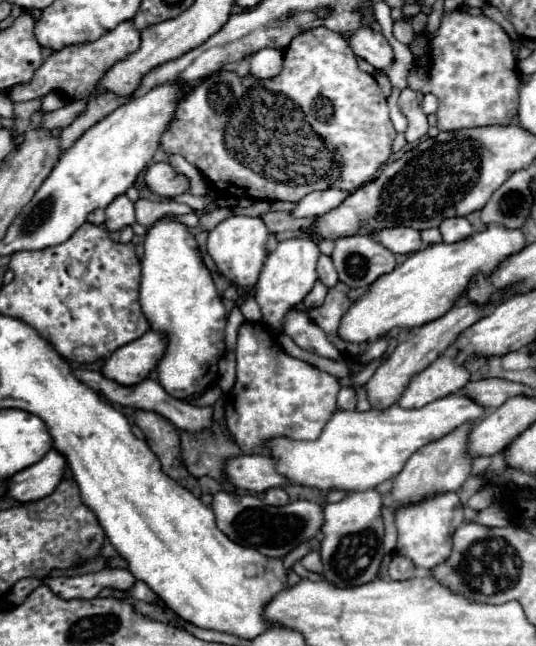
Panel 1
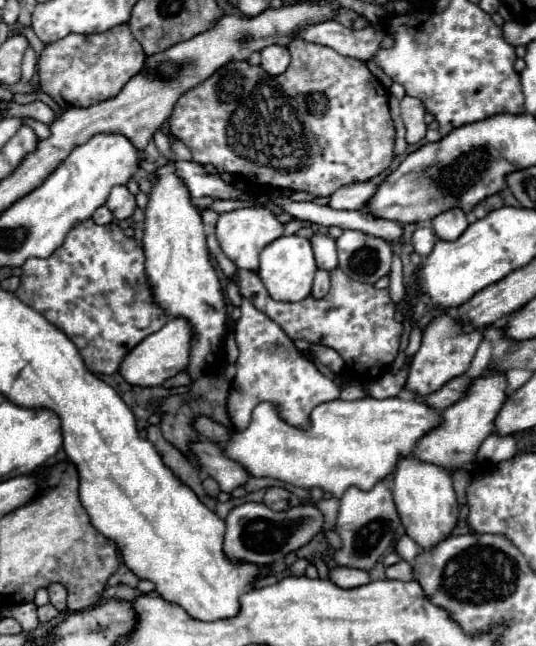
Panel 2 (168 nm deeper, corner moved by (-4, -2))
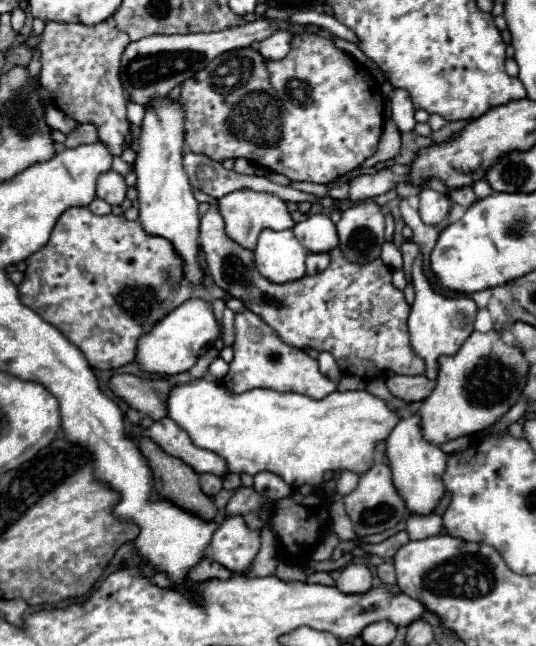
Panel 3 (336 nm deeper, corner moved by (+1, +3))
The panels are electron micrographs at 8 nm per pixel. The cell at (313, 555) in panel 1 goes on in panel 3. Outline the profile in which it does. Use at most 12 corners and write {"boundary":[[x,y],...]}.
{"boundary":[[349,562],[335,586],[345,594],[371,588],[371,572],[363,562]]}

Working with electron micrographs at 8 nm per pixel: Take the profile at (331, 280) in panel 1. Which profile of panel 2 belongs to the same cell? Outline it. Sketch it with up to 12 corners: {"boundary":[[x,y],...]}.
{"boundary":[[328,233],[310,237],[318,269],[338,265],[336,241]]}

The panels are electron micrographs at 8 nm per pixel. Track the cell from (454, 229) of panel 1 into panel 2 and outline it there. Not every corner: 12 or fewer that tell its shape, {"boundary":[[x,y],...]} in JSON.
{"boundary":[[462,209],[432,219],[434,233],[456,241],[468,221]]}

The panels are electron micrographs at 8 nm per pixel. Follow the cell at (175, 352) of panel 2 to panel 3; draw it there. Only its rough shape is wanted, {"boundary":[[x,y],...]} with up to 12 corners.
{"boundary":[[189,298],[141,336],[149,374],[187,372],[219,336],[211,304]]}

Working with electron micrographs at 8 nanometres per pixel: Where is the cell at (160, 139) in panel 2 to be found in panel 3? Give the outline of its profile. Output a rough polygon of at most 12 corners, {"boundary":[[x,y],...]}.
{"boundary":[[127,104],[127,120],[141,126],[145,106]]}

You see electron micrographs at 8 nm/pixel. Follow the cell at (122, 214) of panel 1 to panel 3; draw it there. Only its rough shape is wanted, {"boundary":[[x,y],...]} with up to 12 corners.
{"boundary":[[109,170],[99,176],[97,196],[119,206],[125,200],[125,180]]}

